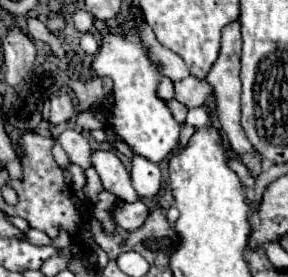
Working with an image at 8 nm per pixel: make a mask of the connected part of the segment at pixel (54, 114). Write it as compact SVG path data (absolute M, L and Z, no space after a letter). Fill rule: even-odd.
M67 94L55 96L51 100L51 112L49 112L49 124L51 126L67 122L71 118L71 114L73 114L73 106L71 106L71 98Z

